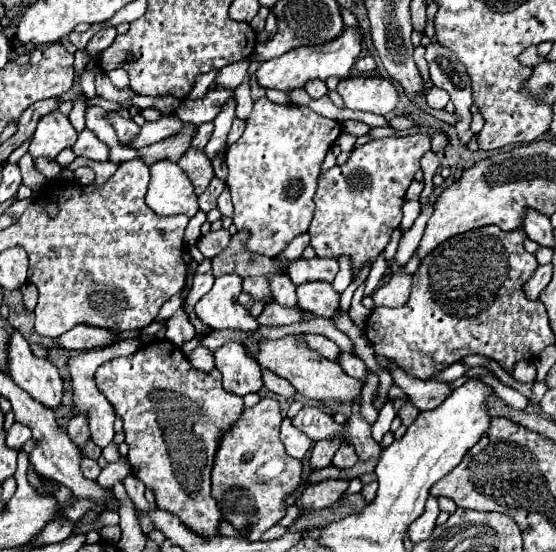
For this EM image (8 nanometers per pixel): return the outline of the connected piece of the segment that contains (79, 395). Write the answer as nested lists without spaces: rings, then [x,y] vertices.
[[[122,339],[120,343],[116,343],[116,347],[104,347],[104,349],[90,349],[90,351],[82,351],[76,357],[68,357],[66,361],[66,369],[70,373],[72,379],[72,387],[74,387],[74,405],[70,411],[70,417],[76,415],[86,415],[88,417],[88,425],[90,425],[90,433],[92,433],[92,441],[98,447],[106,447],[112,437],[114,437],[114,409],[108,403],[108,399],[104,399],[104,395],[98,391],[96,383],[94,383],[94,371],[108,359],[114,359],[118,355],[130,355],[140,347],[140,339]]]

